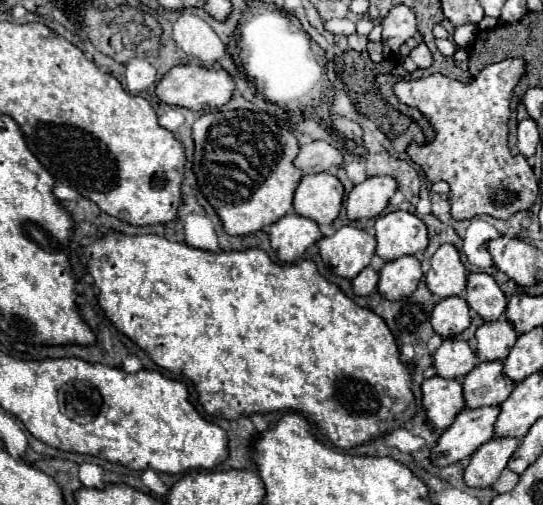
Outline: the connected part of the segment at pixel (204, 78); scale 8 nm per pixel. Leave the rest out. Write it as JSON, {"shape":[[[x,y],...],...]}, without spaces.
{"shape":[[[174,66],[156,84],[156,96],[168,106],[182,106],[188,110],[214,110],[224,106],[234,92],[234,80],[226,70],[208,70],[202,66]]]}

